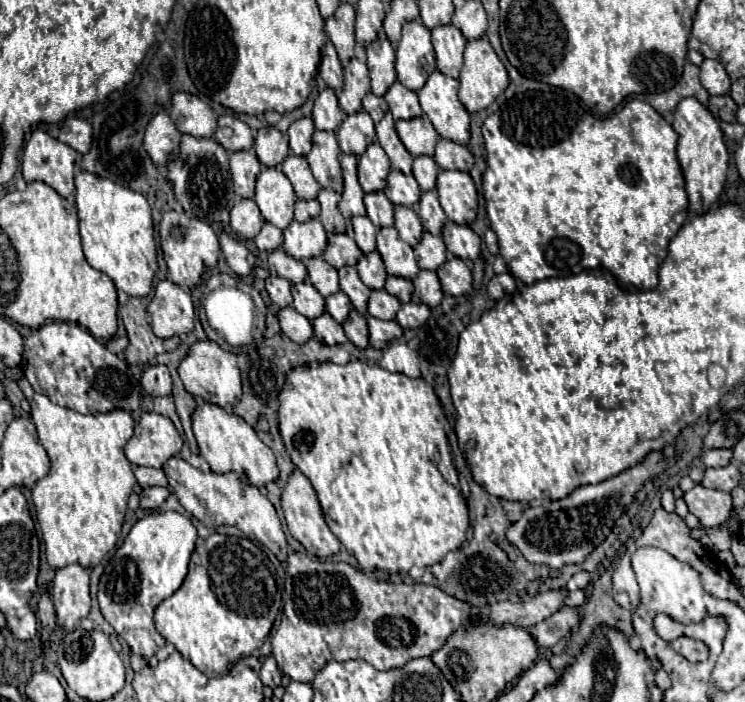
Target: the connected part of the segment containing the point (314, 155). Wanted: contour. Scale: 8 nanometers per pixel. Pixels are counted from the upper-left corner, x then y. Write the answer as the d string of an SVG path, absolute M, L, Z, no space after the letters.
M317 131L313 135L313 149L307 155L307 163L323 189L331 189L341 193L343 191L343 175L339 165L341 149L337 143L335 133Z

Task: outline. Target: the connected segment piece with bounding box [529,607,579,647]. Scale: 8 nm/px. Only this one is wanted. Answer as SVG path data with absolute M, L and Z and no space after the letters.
M563 607L555 615L547 617L545 621L531 627L531 635L539 647L553 647L559 639L563 639L575 625L579 623L577 609Z

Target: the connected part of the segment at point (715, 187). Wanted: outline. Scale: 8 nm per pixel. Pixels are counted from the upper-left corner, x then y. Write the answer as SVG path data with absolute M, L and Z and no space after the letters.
M695 97L681 99L673 115L675 115L673 129L679 133L677 157L683 167L689 205L691 205L691 211L705 213L713 207L713 203L721 195L723 183L725 183L729 153L727 153L727 145L723 139L723 131L719 127L719 121L713 117L713 113L703 103L699 103Z

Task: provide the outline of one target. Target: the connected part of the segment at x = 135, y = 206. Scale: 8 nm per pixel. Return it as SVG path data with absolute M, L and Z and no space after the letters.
M87 171L75 175L75 189L79 229L87 263L97 271L107 273L115 287L123 289L127 295L147 297L153 287L153 277L159 271L153 219L147 199L129 187L121 187Z

